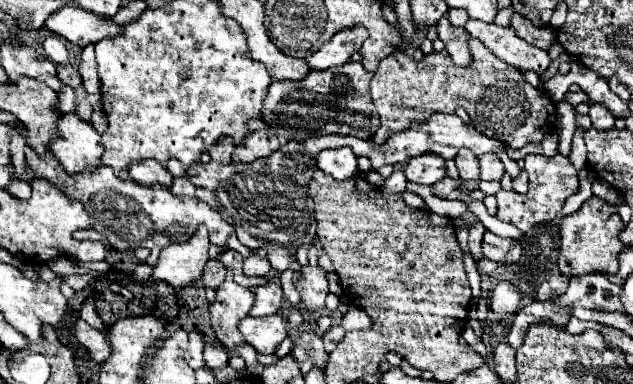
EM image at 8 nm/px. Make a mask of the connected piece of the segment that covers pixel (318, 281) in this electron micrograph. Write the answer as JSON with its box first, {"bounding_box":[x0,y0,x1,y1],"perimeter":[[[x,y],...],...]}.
{"bounding_box":[292,267,328,309],"perimeter":[[[302,267],[292,277],[296,291],[302,295],[302,305],[308,309],[322,309],[328,291],[326,273],[320,267]]]}

